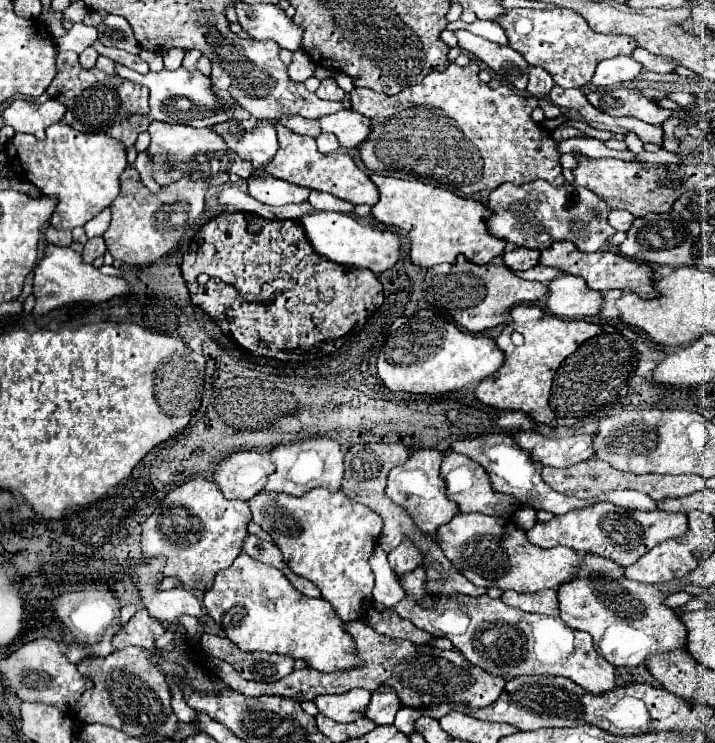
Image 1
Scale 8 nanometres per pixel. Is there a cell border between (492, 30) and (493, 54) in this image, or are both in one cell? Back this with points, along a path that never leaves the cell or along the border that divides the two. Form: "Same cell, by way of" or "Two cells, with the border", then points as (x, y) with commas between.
Two cells, with the border (455, 32), (458, 30), (470, 31), (475, 35), (480, 35), (481, 37), (494, 41), (498, 44), (509, 44)

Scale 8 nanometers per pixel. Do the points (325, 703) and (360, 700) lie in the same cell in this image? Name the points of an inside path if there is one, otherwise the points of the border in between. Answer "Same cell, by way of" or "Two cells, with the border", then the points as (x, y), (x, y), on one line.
Same cell, by way of (331, 699)

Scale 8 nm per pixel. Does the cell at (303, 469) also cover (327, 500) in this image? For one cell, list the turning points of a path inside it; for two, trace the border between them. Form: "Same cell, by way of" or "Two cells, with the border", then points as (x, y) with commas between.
Two cells, with the border (264, 490), (266, 492), (288, 493), (290, 496), (301, 496), (317, 487), (327, 488), (331, 491), (342, 489)

